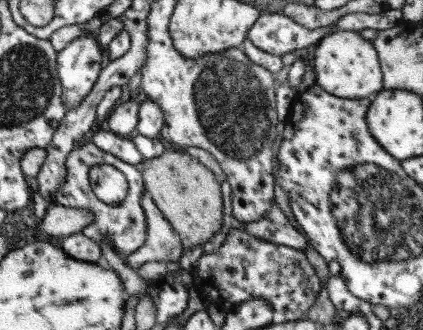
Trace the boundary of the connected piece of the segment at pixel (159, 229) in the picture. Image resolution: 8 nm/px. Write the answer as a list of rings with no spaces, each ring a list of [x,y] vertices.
[[[145,190],[141,192],[140,198],[147,227],[146,237],[142,246],[124,256],[124,265],[135,270],[146,261],[178,261],[184,253],[180,237],[174,233]]]

